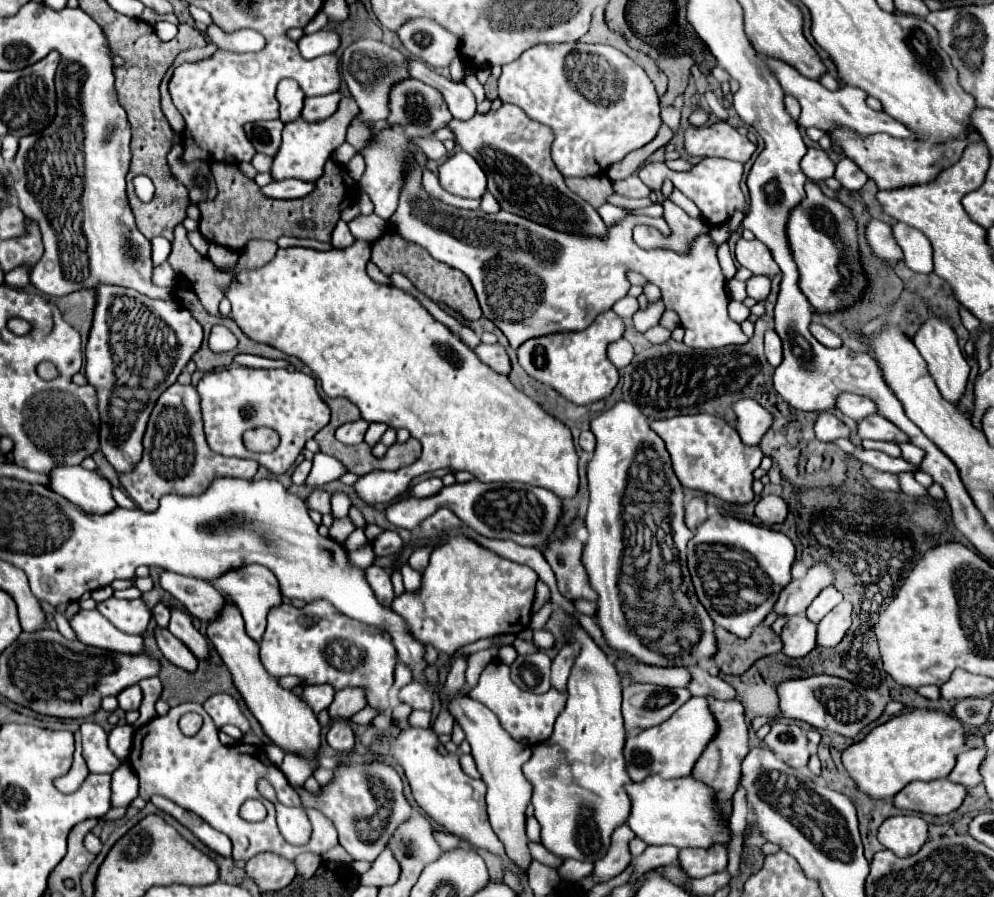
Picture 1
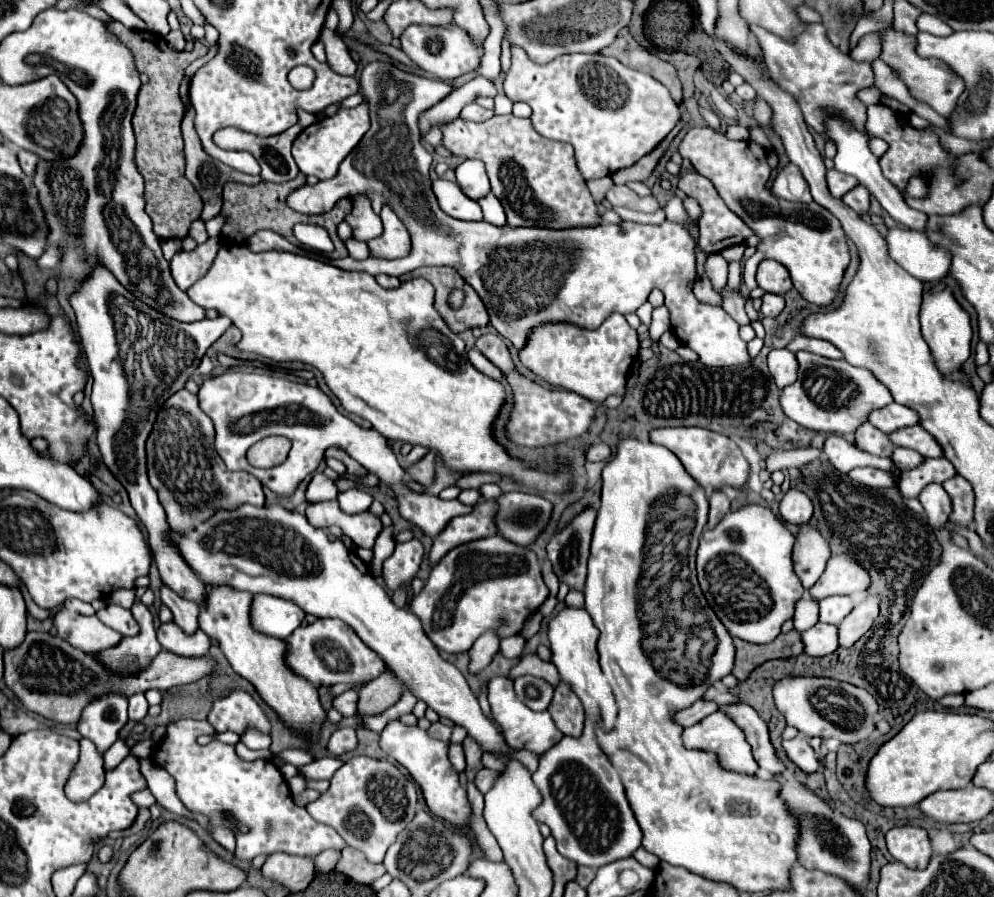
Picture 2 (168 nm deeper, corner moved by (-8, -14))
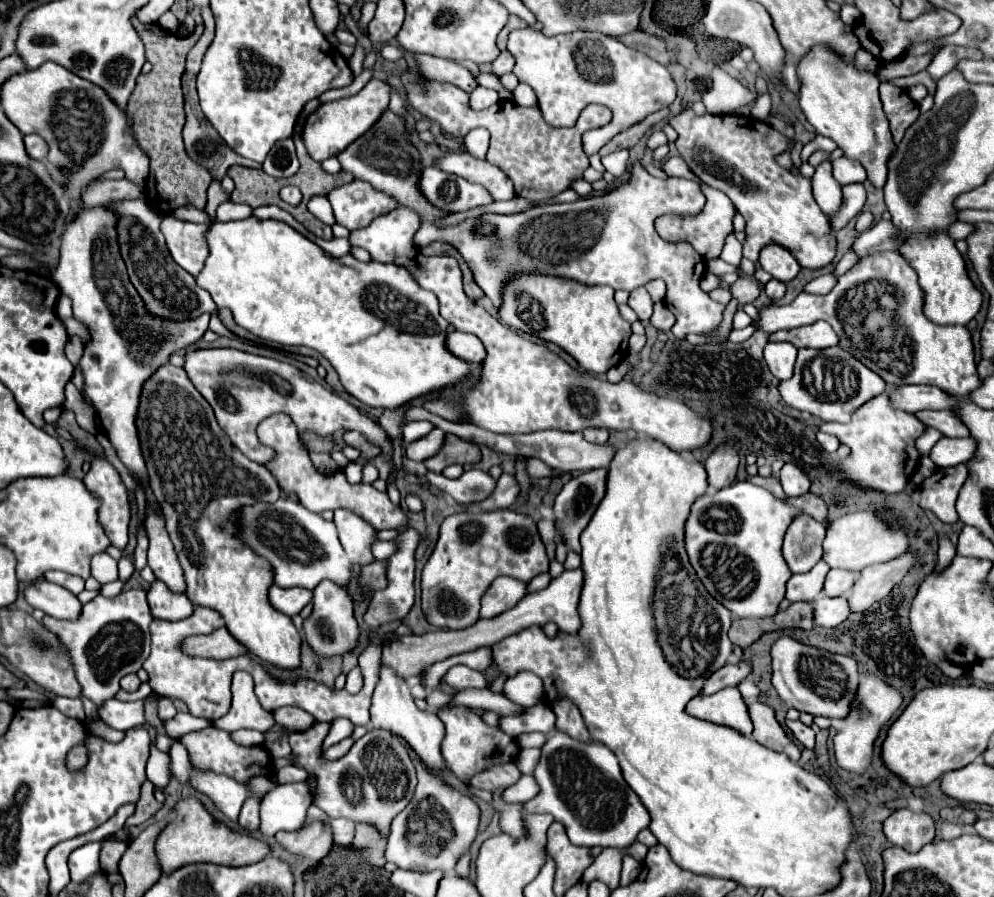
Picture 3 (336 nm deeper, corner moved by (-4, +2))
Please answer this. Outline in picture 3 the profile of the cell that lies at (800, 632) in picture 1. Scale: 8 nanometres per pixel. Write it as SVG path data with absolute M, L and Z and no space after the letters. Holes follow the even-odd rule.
M846 596L818 598L814 602L814 624L834 628L850 616L850 604Z

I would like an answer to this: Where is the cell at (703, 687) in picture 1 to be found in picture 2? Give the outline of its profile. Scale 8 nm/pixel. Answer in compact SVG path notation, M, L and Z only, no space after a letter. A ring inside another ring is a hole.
M734 702L728 706L720 706L720 712L730 716L736 722L736 726L740 726L740 730L746 736L746 742L752 746L754 758L762 772L772 772L770 776L784 772L784 764L776 758L774 748L770 744L768 726L752 706L744 702Z

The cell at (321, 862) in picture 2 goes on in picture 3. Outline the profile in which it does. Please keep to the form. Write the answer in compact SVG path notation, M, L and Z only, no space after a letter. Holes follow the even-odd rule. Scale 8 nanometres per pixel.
M336 818L330 822L332 824L332 832L334 832L334 840L340 846L350 846L352 838L354 838L354 828L356 822L350 822L348 818Z

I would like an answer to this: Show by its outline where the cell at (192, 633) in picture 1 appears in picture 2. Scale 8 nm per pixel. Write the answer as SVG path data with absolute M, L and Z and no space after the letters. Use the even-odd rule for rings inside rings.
M162 586L162 590L160 590L160 598L172 610L174 622L186 634L194 634L198 630L198 614L200 614L198 604L194 604L190 600L182 600L178 594L170 592L170 588L166 588L166 586Z

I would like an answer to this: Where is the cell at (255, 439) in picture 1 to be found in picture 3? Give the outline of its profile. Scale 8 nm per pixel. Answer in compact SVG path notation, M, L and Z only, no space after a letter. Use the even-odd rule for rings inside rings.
M272 414L270 418L262 420L258 426L258 438L264 446L270 446L274 450L274 458L266 464L266 468L274 474L284 494L296 494L296 498L312 512L324 512L324 510L336 510L336 508L350 508L364 520L368 520L376 530L384 528L400 528L408 524L408 514L390 502L386 492L378 492L370 484L350 484L344 476L344 472L336 472L332 476L320 474L316 466L312 464L308 450L300 444L296 424L288 414Z

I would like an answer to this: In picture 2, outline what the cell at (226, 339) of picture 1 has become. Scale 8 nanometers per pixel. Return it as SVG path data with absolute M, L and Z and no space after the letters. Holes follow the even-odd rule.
M226 246L218 250L218 256L214 260L214 264L210 266L210 270L194 284L186 290L186 294L190 296L192 302L196 302L202 308L216 308L220 310L222 316L228 316L242 332L242 340L236 344L236 348L240 352L254 352L260 354L264 358L270 358L274 362L304 362L304 364L312 364L314 368L318 368L328 384L328 388L334 392L334 396L340 400L342 408L350 414L356 414L364 420L368 420L372 424L374 430L382 432L382 436L392 438L392 440L400 440L400 442L408 442L412 446L424 446L428 450L436 450L442 458L442 462L446 464L446 468L450 472L486 472L486 474L498 474L498 476L506 476L512 482L518 482L522 486L530 486L534 490L538 490L540 494L546 492L554 492L554 494L566 494L572 490L572 466L568 460L564 458L556 458L556 472L548 472L538 468L536 464L512 458L504 446L494 438L492 434L492 426L502 410L502 406L506 404L506 392L504 386L498 380L488 378L486 374L478 372L470 362L468 362L468 352L464 342L444 324L444 320L440 318L440 314L434 310L434 286L424 280L424 278L414 278L410 282L404 282L400 288L396 290L386 290L382 286L378 286L376 278L370 276L368 272L348 272L348 270L340 270L332 264L320 262L320 260L312 260L306 256L298 256L298 254L288 254L288 252L252 252L246 246Z

